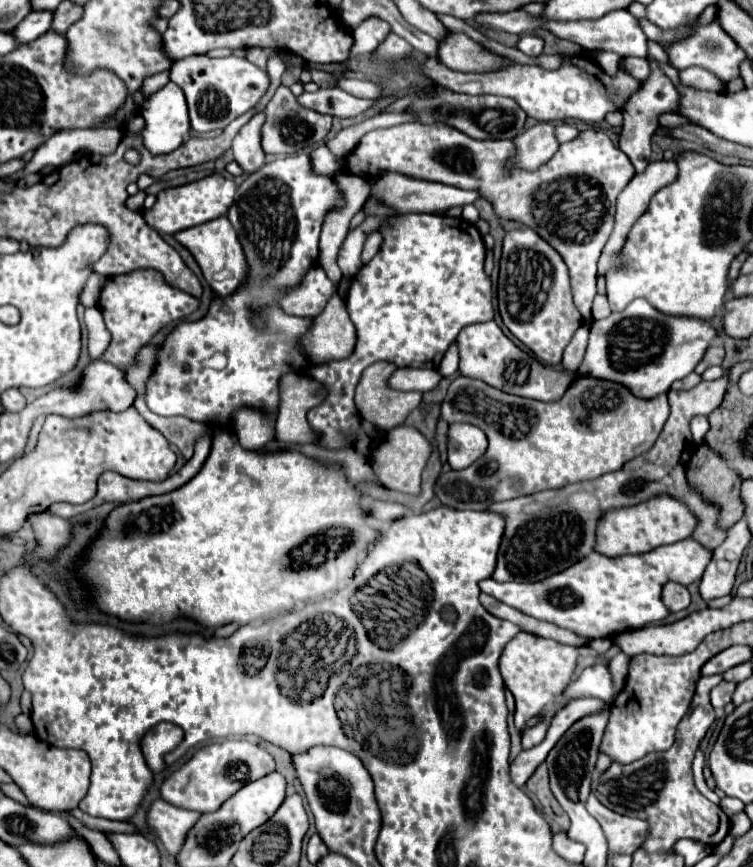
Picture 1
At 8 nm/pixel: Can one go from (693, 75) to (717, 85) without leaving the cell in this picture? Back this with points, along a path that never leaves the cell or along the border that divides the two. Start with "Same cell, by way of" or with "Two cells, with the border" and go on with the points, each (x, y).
Same cell, by way of (705, 76)

